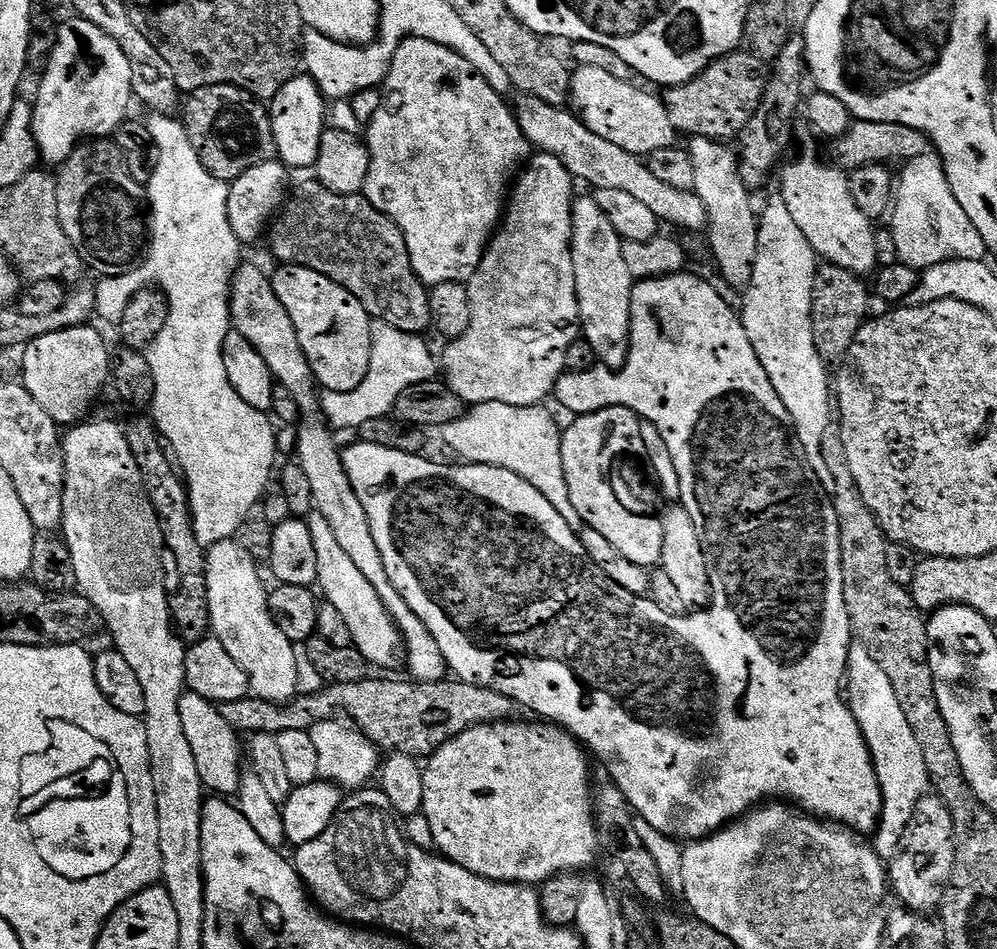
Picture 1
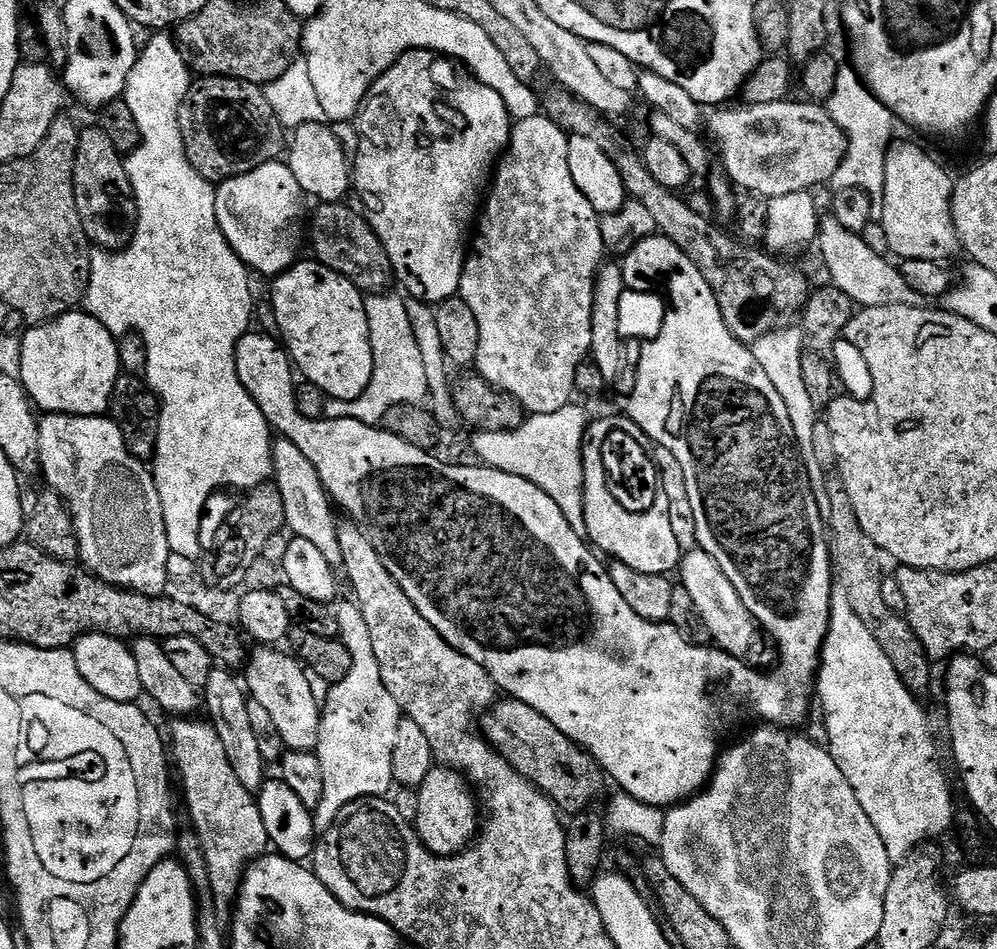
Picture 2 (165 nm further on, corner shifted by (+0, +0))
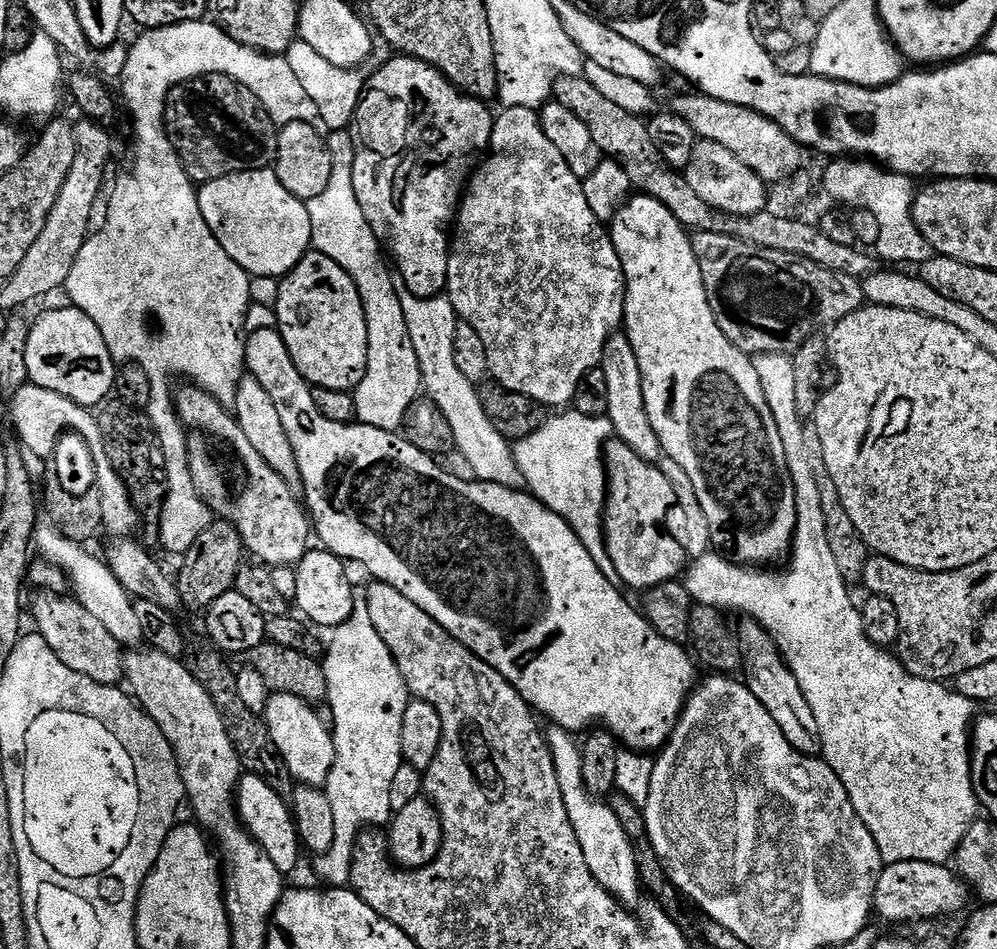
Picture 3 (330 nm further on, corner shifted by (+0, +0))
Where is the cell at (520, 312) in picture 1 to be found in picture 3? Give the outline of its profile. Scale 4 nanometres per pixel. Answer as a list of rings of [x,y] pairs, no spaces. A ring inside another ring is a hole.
[[[508,106],[501,116],[495,117],[492,126],[492,143],[490,151],[479,161],[478,167],[471,173],[465,187],[460,207],[454,221],[454,239],[448,249],[448,286],[446,295],[454,306],[457,317],[463,323],[478,330],[478,338],[486,345],[486,358],[490,358],[490,376],[495,383],[506,390],[522,394],[537,405],[566,404],[571,405],[576,398],[576,391],[582,378],[590,371],[599,369],[604,359],[606,342],[625,323],[624,318],[624,271],[622,262],[612,244],[609,229],[601,220],[594,218],[590,202],[586,202],[584,185],[581,177],[575,176],[566,166],[558,146],[546,138],[540,125],[539,115],[531,108]]]

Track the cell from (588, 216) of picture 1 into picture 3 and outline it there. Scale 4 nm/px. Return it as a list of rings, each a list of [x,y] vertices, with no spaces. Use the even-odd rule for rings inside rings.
[[[613,334],[608,339],[602,371],[606,378],[607,417],[612,422],[613,433],[633,451],[635,457],[647,462],[659,461],[662,449],[658,442],[658,434],[654,434],[654,426],[650,426],[650,418],[644,409],[642,374],[638,370],[638,358],[634,354],[634,346],[630,346],[627,335]]]

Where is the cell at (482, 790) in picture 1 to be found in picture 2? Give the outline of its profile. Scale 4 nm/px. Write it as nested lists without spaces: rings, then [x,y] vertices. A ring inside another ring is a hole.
[[[433,766],[415,796],[416,834],[435,856],[455,856],[471,845],[478,832],[478,800],[465,777],[453,768]]]

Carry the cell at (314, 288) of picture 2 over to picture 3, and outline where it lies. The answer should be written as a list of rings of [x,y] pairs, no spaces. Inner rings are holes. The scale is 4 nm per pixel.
[[[309,250],[279,284],[274,305],[276,322],[298,374],[312,388],[352,392],[366,374],[368,331],[362,298],[350,274],[334,258]]]

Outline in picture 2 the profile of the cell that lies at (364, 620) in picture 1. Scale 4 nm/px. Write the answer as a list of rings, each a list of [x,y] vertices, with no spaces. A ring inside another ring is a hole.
[[[287,438],[273,439],[272,471],[274,483],[282,494],[282,506],[286,506],[284,523],[287,531],[292,536],[306,538],[306,542],[314,542],[314,546],[322,550],[326,562],[330,562],[333,566],[339,565],[340,547],[336,533],[338,524],[337,521],[332,521],[334,505],[328,491],[322,486],[318,478],[318,470],[314,470],[310,458],[306,458],[306,454],[302,454],[302,450],[298,450],[298,446],[294,446],[294,442],[290,442]]]

